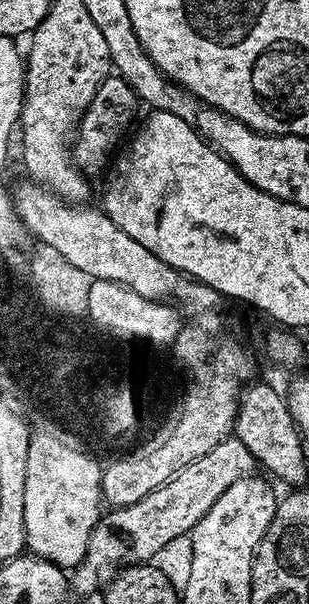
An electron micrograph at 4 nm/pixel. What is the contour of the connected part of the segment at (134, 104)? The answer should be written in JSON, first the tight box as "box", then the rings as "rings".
{"box":[70,74,141,177],"rings":[[[109,74],[108,78],[102,81],[102,85],[98,85],[98,93],[94,93],[90,105],[84,110],[84,116],[80,118],[74,132],[74,142],[70,147],[72,162],[83,175],[93,177],[92,175],[105,174],[114,152],[121,146],[125,136],[133,130],[137,122],[136,110],[141,110],[141,107],[140,100],[136,98],[136,90],[119,75]]]}

